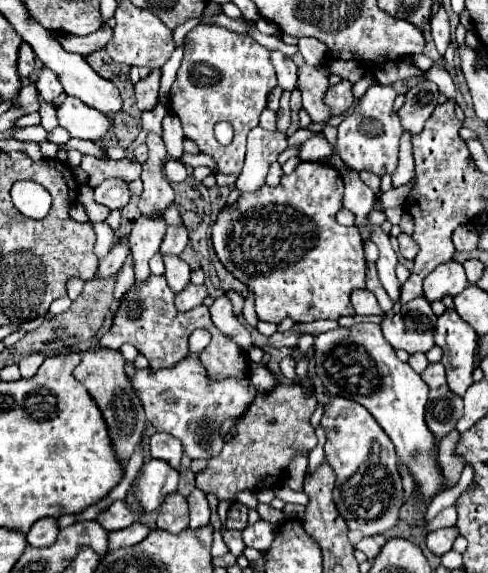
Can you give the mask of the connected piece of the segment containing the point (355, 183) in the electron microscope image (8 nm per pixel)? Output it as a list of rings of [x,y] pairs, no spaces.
[[[358,171],[344,175],[344,187],[344,207],[356,215],[356,225],[364,225],[366,215],[372,211],[376,195],[362,183]]]

